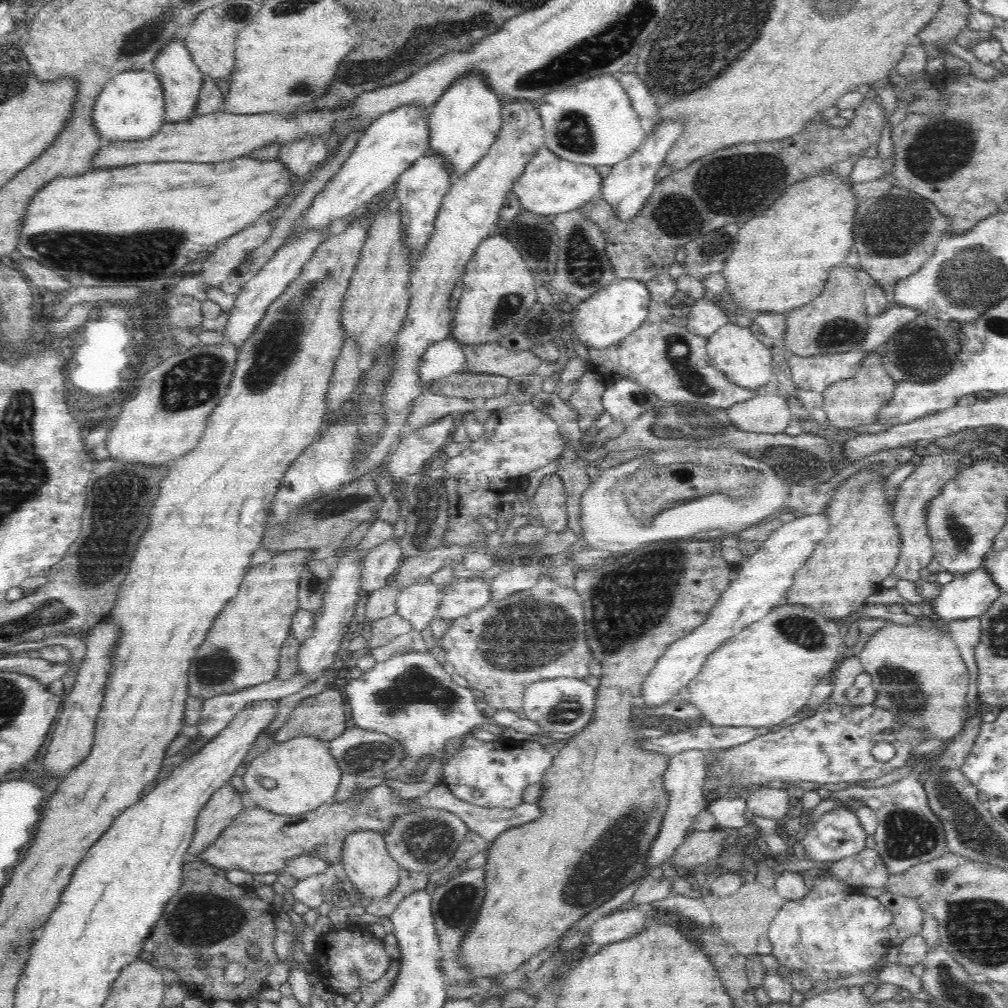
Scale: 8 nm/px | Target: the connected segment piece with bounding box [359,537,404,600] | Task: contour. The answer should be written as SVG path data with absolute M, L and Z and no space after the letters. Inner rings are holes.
M390 538L372 548L363 562L359 598L368 598L375 590L384 588L398 571L404 559L398 538Z

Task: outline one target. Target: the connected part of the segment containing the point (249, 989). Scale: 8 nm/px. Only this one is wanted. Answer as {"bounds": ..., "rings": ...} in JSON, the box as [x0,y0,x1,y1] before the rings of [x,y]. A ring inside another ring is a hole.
{"bounds":[150,859,279,1005],"rings":[[[187,859],[182,870],[182,886],[172,898],[169,898],[162,916],[151,931],[150,939],[155,943],[155,951],[152,953],[153,963],[160,968],[164,967],[176,972],[177,978],[180,979],[180,988],[184,989],[186,998],[198,997],[207,1003],[223,1000],[240,1005],[246,999],[259,994],[261,990],[268,987],[266,978],[270,970],[279,963],[274,949],[277,931],[274,918],[278,910],[272,904],[260,899],[252,887],[230,884],[227,880],[226,870],[212,868],[204,860]],[[252,944],[262,950],[263,956],[256,962],[246,956],[246,948]],[[197,960],[208,960],[208,964],[203,969],[204,972],[195,966]],[[235,962],[250,968],[248,978],[240,986],[234,986],[223,978],[223,968],[228,963]]]}

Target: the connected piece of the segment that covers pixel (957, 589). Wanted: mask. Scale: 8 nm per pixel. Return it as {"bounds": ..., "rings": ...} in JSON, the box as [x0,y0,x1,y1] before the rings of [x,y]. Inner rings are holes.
{"bounds":[933,566,1003,623],"rings":[[[980,566],[966,574],[956,575],[933,599],[934,616],[948,623],[985,614],[1003,592]]]}

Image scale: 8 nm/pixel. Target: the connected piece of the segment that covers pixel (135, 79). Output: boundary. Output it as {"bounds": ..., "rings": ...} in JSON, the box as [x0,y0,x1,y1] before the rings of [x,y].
{"bounds":[91,69,165,142],"rings":[[[149,69],[118,72],[98,94],[91,117],[94,129],[106,142],[146,140],[160,132],[164,119],[165,100],[158,77]]]}

